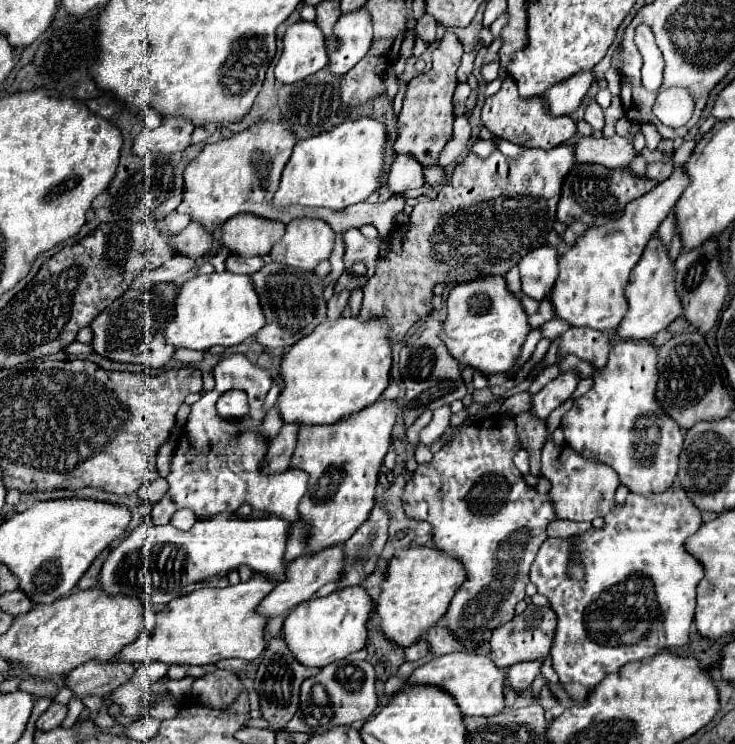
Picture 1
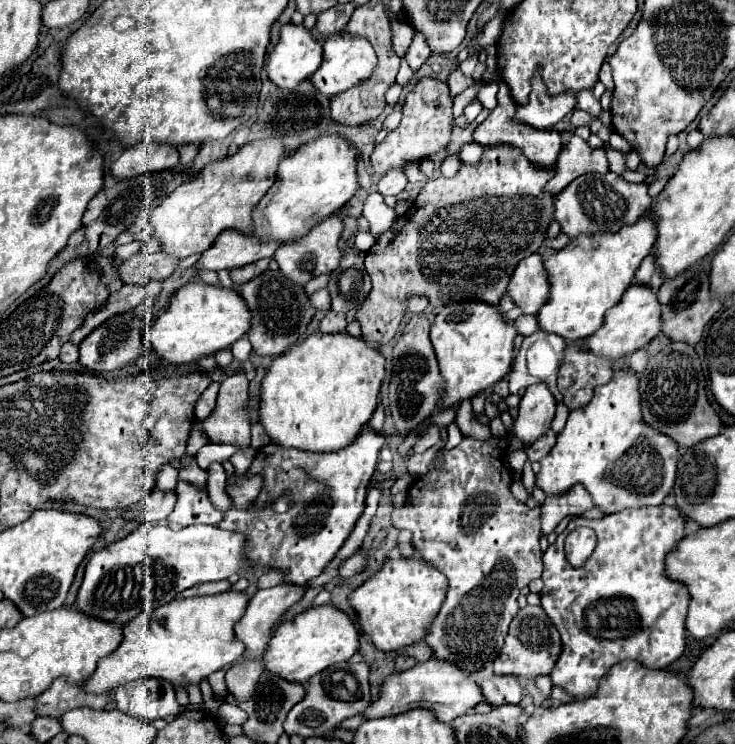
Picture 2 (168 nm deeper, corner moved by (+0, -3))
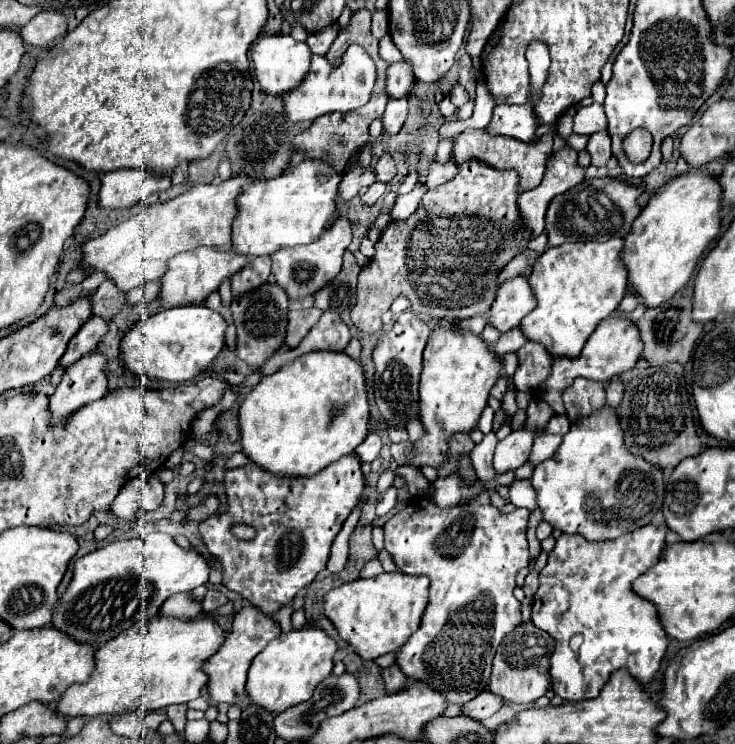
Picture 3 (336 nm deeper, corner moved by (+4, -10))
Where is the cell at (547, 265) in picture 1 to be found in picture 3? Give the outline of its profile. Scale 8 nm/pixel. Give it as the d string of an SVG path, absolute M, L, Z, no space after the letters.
M515 276L499 286L497 298L491 304L491 310L485 314L487 324L497 328L501 334L509 332L521 324L521 320L535 308L535 304L537 300L533 298L527 278Z

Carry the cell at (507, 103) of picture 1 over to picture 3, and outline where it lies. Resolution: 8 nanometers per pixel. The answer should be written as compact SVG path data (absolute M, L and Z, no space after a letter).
M465 130L459 136L455 136L453 140L453 162L455 164L463 164L467 160L479 160L489 164L491 168L499 168L499 170L515 170L519 174L519 192L531 190L535 186L539 186L543 172L545 172L545 164L549 160L553 152L553 132L543 134L539 140L535 142L519 142L515 138L507 138L507 136L491 136L483 130Z

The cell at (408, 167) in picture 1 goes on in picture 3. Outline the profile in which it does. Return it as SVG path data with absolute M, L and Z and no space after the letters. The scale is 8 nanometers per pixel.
M375 182L375 184L371 184L371 186L367 188L367 192L361 196L361 202L363 202L365 206L373 206L385 192L387 192L387 184Z

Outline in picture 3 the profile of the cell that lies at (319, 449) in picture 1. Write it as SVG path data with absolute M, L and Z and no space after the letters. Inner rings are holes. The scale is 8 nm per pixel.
M355 454L343 456L341 460L329 464L327 468L309 478L279 478L249 462L243 468L229 470L225 474L223 490L227 500L217 514L209 516L199 524L199 532L211 556L215 556L223 566L223 584L229 590L239 592L249 604L259 608L263 614L275 614L279 608L283 608L295 598L297 590L311 584L315 576L325 568L331 544L337 532L341 530L345 518L359 504L363 488L365 478L361 472L361 462ZM237 522L253 526L257 532L255 540L237 540L231 534L231 526Z

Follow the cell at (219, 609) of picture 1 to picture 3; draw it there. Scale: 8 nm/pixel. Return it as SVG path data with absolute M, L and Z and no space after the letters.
M201 614L193 620L179 620L179 618L167 618L167 616L155 616L147 622L137 622L111 642L103 644L95 652L95 670L91 672L89 680L83 684L73 684L65 690L61 700L57 702L57 716L69 720L79 716L121 716L127 712L153 712L163 710L171 704L183 704L189 700L195 700L201 696L201 690L207 684L207 674L201 670L203 662L213 656L219 646L223 644L223 630L221 626L209 618L207 614Z

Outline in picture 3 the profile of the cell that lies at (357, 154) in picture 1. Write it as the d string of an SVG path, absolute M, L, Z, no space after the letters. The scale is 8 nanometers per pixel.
M303 160L297 166L289 166L281 176L271 180L261 180L257 184L247 186L237 196L237 216L233 220L233 250L245 256L271 256L277 250L285 246L297 246L297 244L309 244L315 238L319 238L329 222L329 218L335 212L335 198L337 188L341 182L341 174L337 174L329 164L319 160Z

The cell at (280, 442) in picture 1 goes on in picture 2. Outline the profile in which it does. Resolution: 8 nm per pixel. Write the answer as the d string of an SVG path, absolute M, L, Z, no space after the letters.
M239 475L235 479L229 479L227 483L227 493L231 495L237 509L247 509L247 505L257 499L261 489L263 489L261 475Z

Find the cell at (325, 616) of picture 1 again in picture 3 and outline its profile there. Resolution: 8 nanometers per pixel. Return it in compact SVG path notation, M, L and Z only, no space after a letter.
M303 628L279 634L251 662L247 680L249 700L255 706L271 710L273 714L279 714L299 702L305 702L307 698L311 698L315 686L331 674L335 652L337 652L335 640L331 640L319 628Z

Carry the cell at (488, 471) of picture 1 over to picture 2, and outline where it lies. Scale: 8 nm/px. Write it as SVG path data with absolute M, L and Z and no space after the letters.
M463 437L463 441L455 447L455 449L439 449L435 453L435 457L441 457L443 459L443 465L437 467L435 463L431 463L431 469L429 473L425 473L423 477L415 479L413 485L409 487L409 499L407 503L399 509L399 511L393 511L393 523L397 529L409 529L413 531L413 545L415 549L421 553L421 557L431 563L433 567L437 567L447 579L449 579L449 591L447 591L447 599L439 611L439 615L435 617L435 623L429 627L429 633L425 637L425 641L433 647L435 651L435 657L439 659L447 659L447 661L453 661L455 665L459 665L463 671L479 671L483 669L485 663L489 661L495 661L501 647L503 647L503 639L507 635L507 629L509 629L509 623L511 619L517 615L519 607L517 607L517 597L521 593L523 587L529 585L529 581L533 579L539 579L541 577L541 549L539 549L539 537L541 537L541 525L539 525L539 509L531 509L527 507L525 503L517 501L511 493L511 483L513 483L513 471L509 467L509 461L507 461L507 449L503 449L501 445L501 439L499 437L493 437L493 439L487 439L487 441L481 441L481 439L475 439L475 437Z

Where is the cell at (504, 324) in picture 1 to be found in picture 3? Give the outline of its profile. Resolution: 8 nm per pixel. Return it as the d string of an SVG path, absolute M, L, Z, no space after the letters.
M443 320L427 342L423 354L423 372L419 380L419 420L425 434L413 442L413 452L409 454L409 464L415 468L433 466L441 468L449 454L451 436L465 432L469 434L487 406L489 390L499 376L501 360L487 350L481 336L459 334L455 326Z

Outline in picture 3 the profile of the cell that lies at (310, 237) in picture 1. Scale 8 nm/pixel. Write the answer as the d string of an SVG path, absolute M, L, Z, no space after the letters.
M341 216L329 226L319 240L307 244L307 246L293 246L283 248L273 254L273 276L277 278L277 284L287 292L289 298L305 298L313 296L317 290L321 290L327 282L331 282L343 264L345 248L351 244L351 222Z

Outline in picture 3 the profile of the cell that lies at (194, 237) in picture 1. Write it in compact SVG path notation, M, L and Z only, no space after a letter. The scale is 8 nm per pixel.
M103 282L93 294L91 294L91 310L93 316L105 318L109 320L111 316L115 316L125 304L125 294L117 290L117 286L113 286L113 282Z

